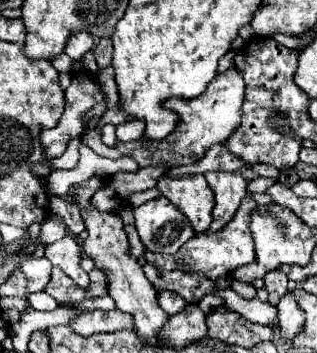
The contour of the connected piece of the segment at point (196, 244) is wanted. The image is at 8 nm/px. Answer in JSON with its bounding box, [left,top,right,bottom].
[147,197,257,279]

